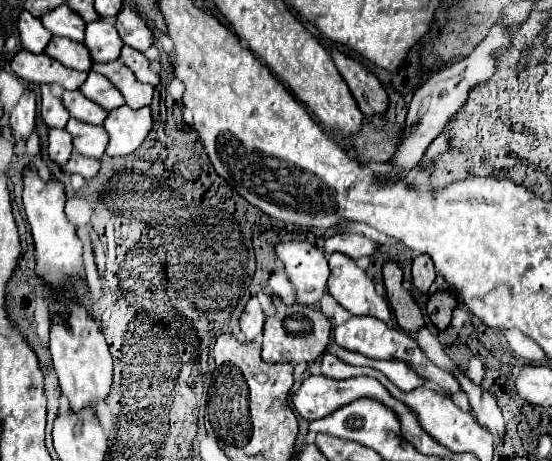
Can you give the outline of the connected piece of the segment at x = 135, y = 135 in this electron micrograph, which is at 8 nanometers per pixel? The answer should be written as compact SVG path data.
M128 106L116 108L108 112L108 120L104 122L106 132L110 134L110 144L106 154L108 156L128 156L148 136L152 130L152 116L150 108L146 106L144 110L132 110Z

